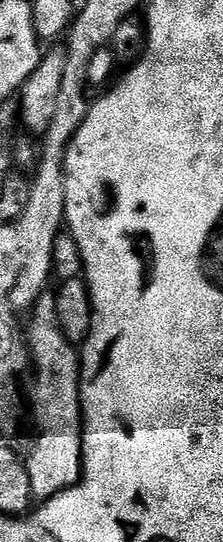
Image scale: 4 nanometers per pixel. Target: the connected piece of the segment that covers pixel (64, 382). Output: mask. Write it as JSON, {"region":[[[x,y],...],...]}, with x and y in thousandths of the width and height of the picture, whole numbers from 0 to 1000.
{"region":[[[202,544],[184,548],[179,554],[143,565],[135,572],[135,587],[139,585],[143,594],[135,594],[130,600],[121,594],[117,600],[117,627],[135,646],[135,673],[152,688],[161,681],[161,697],[143,703],[143,777],[161,782],[161,808],[143,814],[143,830],[117,836],[117,856],[126,860],[126,875],[135,876],[135,899],[143,900],[148,919],[211,921],[345,895],[345,891],[359,889],[359,875],[377,863],[377,760],[359,749],[359,668],[368,659],[350,649],[345,638],[318,637],[278,611],[278,603],[260,592],[247,546]]]}

